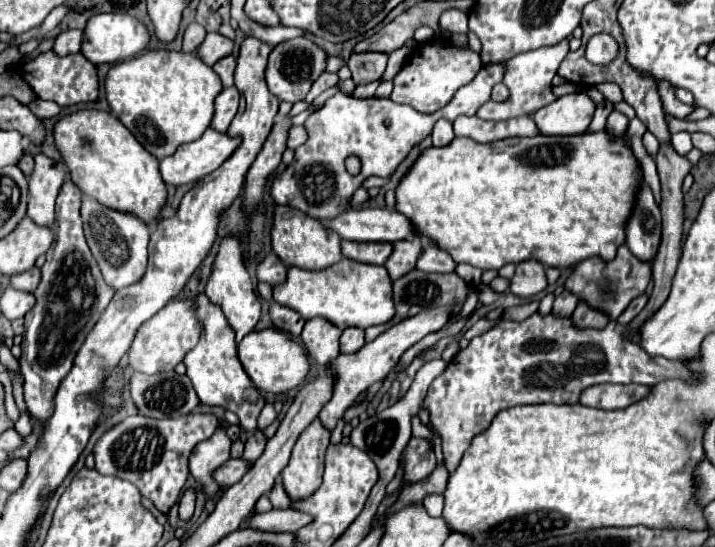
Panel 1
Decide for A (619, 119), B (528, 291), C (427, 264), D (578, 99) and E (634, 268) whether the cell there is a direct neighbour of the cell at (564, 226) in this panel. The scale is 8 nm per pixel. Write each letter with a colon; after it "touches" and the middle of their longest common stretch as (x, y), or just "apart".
A: touches (617, 137)
B: touches (532, 258)
C: touches (443, 249)
D: touches (562, 135)
E: touches (599, 257)

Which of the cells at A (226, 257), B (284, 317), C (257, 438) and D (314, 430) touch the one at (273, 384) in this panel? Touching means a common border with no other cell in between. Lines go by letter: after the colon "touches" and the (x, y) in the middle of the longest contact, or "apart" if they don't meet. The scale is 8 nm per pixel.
A: touches (244, 336)
B: touches (282, 330)
C: apart
D: apart

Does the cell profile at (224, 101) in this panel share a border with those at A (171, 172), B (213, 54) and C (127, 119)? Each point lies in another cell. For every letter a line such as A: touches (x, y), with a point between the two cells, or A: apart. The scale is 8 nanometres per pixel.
A: touches (217, 130)
B: apart
C: touches (214, 107)

